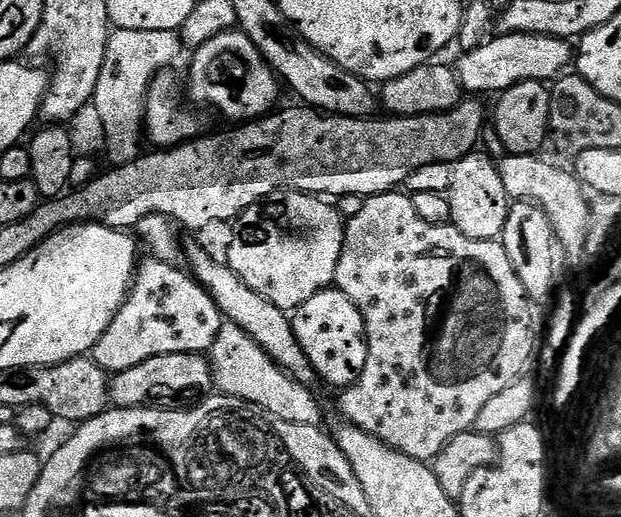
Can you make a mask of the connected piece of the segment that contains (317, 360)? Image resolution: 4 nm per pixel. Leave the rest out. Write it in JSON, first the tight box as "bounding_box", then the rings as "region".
{"bounding_box":[290,288,367,391],"region":[[[337,288],[323,289],[290,314],[291,329],[320,382],[342,391],[365,371],[367,332],[361,311]]]}

